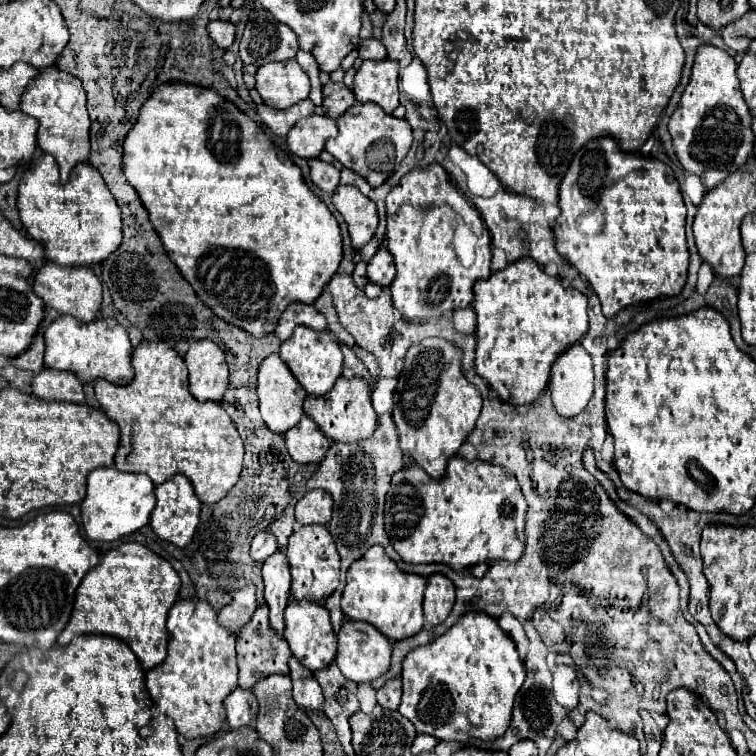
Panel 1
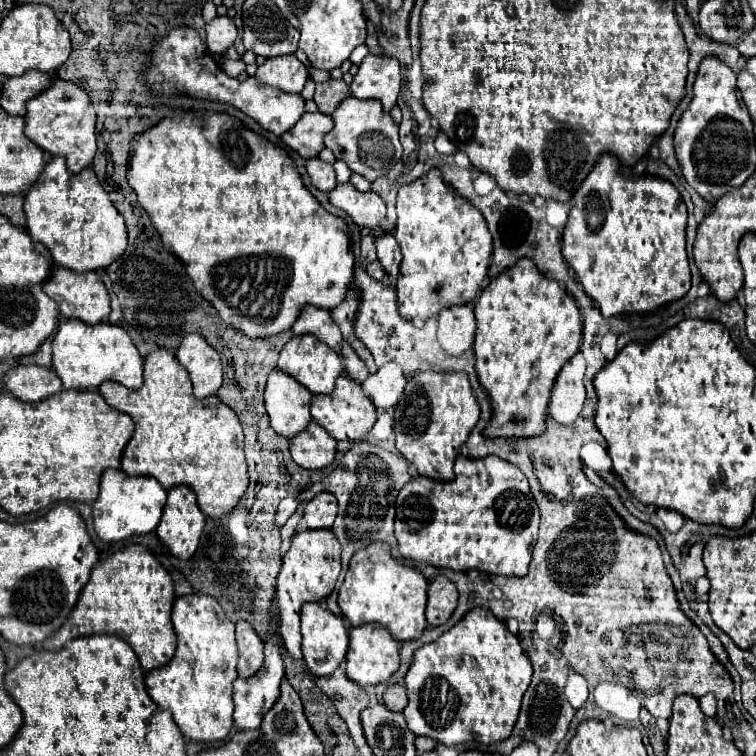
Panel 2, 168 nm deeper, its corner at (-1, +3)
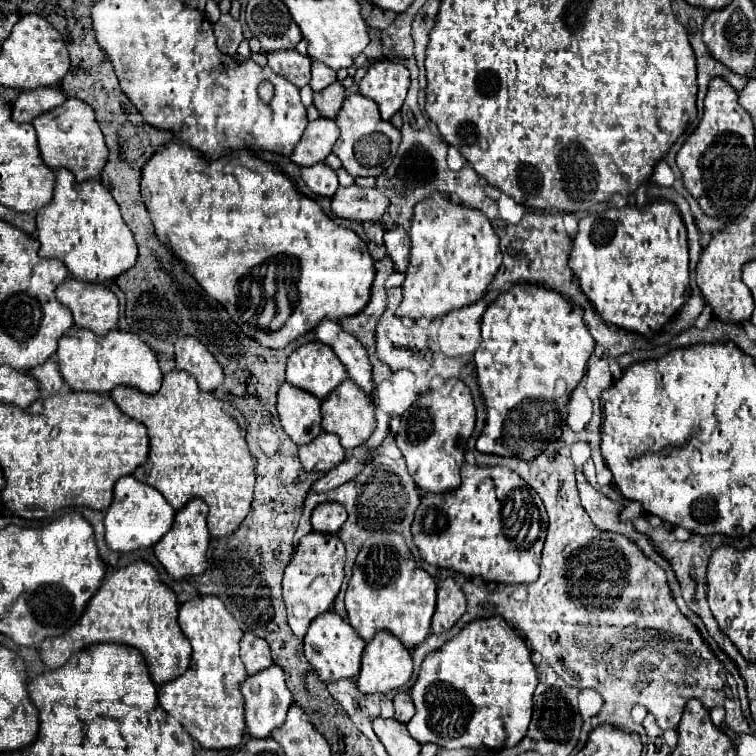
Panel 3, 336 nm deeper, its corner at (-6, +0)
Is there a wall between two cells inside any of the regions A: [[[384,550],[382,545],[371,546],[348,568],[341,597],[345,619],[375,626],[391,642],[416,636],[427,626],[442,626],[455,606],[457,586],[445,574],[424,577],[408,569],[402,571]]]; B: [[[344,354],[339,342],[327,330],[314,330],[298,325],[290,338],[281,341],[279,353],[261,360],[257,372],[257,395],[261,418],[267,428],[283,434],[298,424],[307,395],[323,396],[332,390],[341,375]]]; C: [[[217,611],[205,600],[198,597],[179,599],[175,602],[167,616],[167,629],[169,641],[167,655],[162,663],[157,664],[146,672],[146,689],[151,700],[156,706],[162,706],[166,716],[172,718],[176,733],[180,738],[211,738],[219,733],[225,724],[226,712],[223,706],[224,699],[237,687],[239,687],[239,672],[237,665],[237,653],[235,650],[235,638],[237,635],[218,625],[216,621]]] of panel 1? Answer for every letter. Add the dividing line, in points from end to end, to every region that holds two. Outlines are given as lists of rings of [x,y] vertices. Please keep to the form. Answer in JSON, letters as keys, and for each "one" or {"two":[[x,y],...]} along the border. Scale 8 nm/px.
{"A":{"two":[[427,577],[422,600],[423,618],[426,626]]},"B":{"two":[[279,353],[278,355],[285,362],[293,377],[307,394]]},"C":"one"}

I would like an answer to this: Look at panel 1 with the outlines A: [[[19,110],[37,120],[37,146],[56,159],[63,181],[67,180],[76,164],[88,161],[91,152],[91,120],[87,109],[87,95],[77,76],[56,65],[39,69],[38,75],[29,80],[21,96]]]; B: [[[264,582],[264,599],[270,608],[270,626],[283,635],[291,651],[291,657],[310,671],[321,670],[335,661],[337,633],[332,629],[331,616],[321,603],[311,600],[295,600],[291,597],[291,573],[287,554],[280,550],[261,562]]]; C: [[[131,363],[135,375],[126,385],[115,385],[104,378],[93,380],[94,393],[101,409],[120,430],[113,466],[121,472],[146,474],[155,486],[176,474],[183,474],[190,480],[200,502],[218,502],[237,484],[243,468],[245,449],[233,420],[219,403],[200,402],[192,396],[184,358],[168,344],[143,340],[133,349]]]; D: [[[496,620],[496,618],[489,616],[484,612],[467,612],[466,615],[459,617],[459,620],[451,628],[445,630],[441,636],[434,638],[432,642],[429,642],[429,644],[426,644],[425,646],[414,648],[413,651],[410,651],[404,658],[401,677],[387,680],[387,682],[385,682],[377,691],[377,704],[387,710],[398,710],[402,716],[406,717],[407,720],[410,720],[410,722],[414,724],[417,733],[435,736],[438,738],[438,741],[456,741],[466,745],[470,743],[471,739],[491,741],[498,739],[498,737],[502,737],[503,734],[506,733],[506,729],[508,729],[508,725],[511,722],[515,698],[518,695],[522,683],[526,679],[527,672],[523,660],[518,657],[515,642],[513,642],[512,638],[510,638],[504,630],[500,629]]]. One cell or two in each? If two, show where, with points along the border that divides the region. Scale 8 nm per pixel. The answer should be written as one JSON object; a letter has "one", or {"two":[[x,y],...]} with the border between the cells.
{"A":"one","B":{"two":[[290,596],[287,599],[282,616],[283,634]]},"C":"one","D":{"two":[[401,677],[402,694],[398,709]]}}

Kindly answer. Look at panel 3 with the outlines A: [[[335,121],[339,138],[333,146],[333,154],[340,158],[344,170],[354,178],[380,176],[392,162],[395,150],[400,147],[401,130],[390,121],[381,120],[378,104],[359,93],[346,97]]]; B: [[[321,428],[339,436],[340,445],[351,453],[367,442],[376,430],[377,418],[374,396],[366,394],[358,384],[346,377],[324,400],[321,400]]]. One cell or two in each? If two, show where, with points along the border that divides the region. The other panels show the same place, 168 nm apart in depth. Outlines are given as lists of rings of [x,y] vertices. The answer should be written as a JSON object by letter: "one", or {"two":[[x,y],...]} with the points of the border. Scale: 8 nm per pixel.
{"A":"one","B":"one"}

